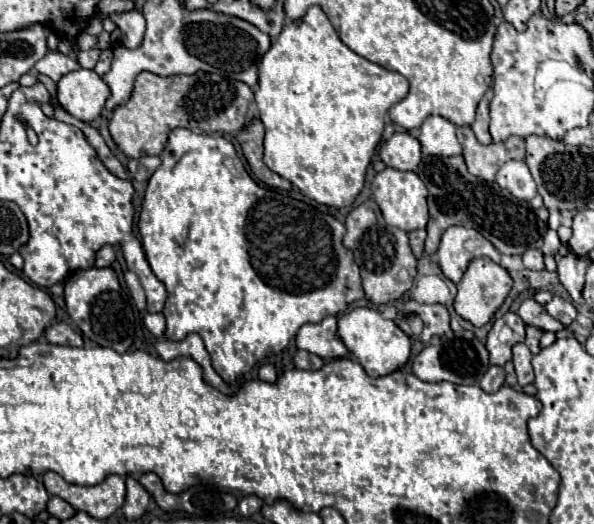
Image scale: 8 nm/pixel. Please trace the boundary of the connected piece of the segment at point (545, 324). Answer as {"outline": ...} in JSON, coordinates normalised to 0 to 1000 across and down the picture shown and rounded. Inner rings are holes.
{"outline":[[[886,573],[886,576],[879,576],[870,599],[882,611],[884,618],[902,622],[902,626],[912,626],[912,630],[939,634],[939,630],[949,626],[939,611],[933,611],[933,607],[916,592],[912,580],[906,580],[906,576],[899,576],[899,573]]]}

